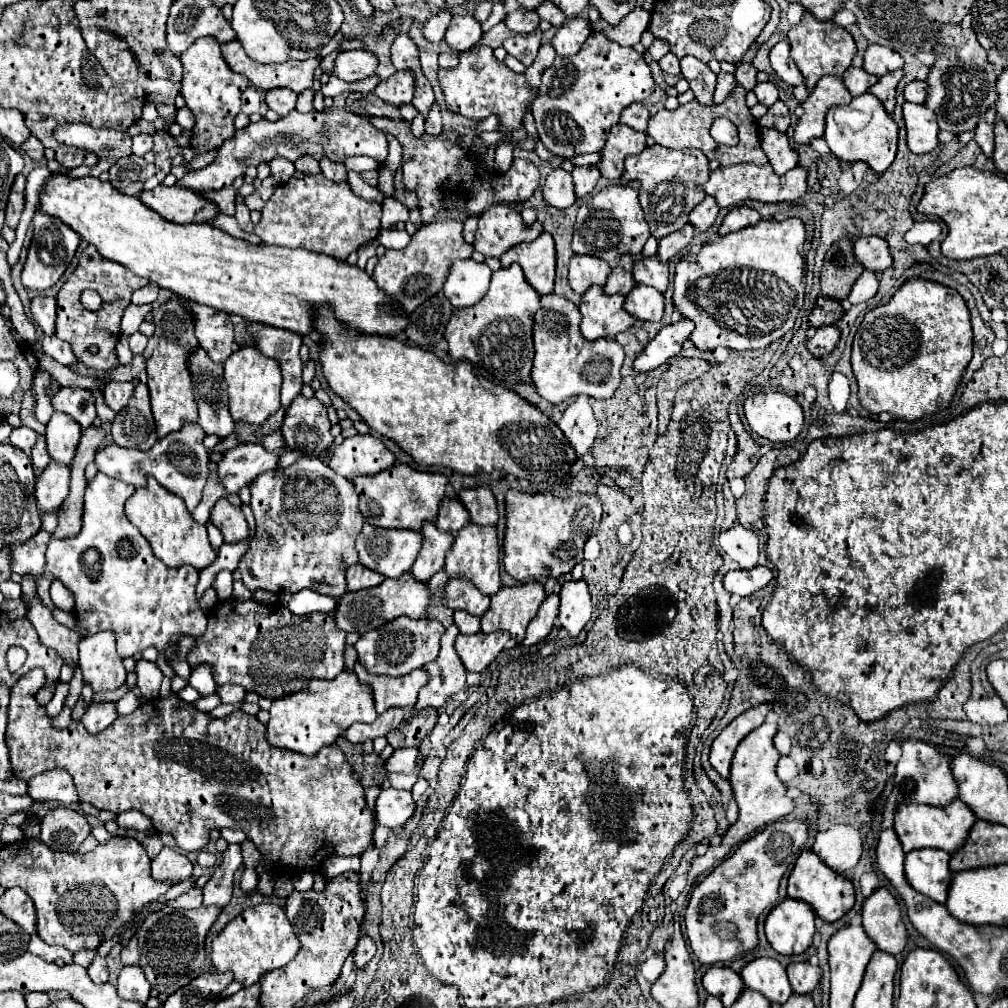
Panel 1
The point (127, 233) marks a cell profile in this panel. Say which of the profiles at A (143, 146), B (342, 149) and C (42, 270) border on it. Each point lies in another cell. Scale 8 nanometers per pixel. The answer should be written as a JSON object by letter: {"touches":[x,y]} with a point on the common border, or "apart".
{"A":"apart","B":{"touches":[187,188]},"C":{"touches":[62,221]}}

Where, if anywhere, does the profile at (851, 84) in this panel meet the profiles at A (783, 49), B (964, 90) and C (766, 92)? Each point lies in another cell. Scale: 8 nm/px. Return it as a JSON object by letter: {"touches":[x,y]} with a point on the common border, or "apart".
{"A":"apart","B":"apart","C":"apart"}

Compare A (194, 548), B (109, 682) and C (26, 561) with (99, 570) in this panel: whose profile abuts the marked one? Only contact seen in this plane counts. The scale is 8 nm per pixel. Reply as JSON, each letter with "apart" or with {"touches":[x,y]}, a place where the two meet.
{"A":{"touches":[149,543]},"B":{"touches":[115,640]},"C":{"touches":[45,553]}}

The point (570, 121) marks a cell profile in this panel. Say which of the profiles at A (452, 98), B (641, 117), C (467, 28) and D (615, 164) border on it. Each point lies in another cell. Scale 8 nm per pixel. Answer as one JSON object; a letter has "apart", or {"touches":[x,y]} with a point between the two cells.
{"A":{"touches":[535,99]},"B":{"touches":[627,107]},"C":"apart","D":{"touches":[607,136]}}

